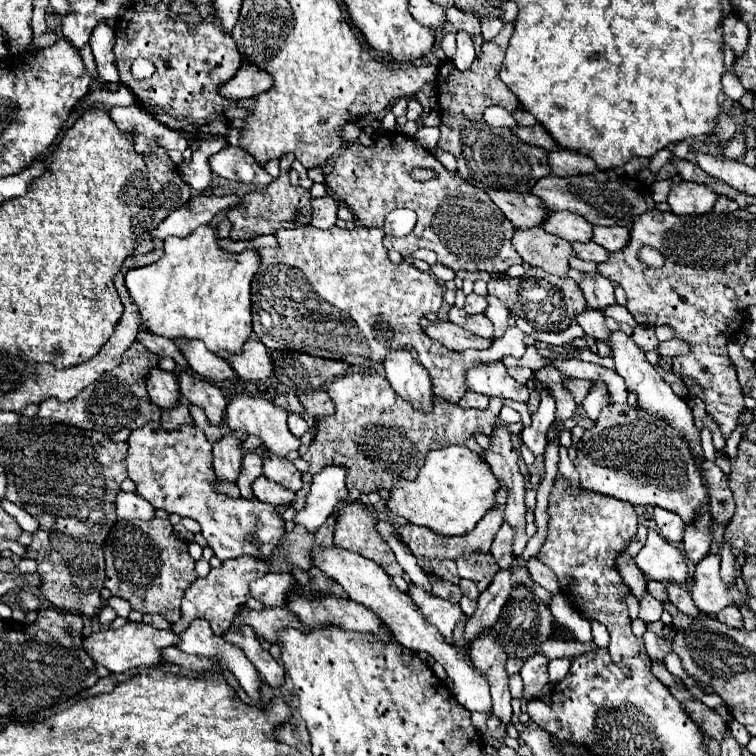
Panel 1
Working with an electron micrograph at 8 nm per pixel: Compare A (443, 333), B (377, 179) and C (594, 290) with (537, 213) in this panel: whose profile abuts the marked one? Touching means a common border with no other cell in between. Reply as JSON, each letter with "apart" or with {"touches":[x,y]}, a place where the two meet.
{"A":"apart","B":{"touches":[500,210]},"C":"apart"}

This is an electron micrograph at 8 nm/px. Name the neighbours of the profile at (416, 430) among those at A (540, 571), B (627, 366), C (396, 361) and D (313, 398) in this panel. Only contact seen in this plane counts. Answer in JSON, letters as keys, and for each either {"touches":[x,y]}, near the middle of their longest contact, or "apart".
{"A":"apart","B":"apart","C":{"touches":[406,399]},"D":{"touches":[331,400]}}

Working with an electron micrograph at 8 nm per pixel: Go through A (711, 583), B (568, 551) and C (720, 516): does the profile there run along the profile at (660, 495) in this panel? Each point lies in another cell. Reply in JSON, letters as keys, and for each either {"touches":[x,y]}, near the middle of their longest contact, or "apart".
{"A":"apart","B":{"touches":[608,495]},"C":{"touches":[704,485]}}

